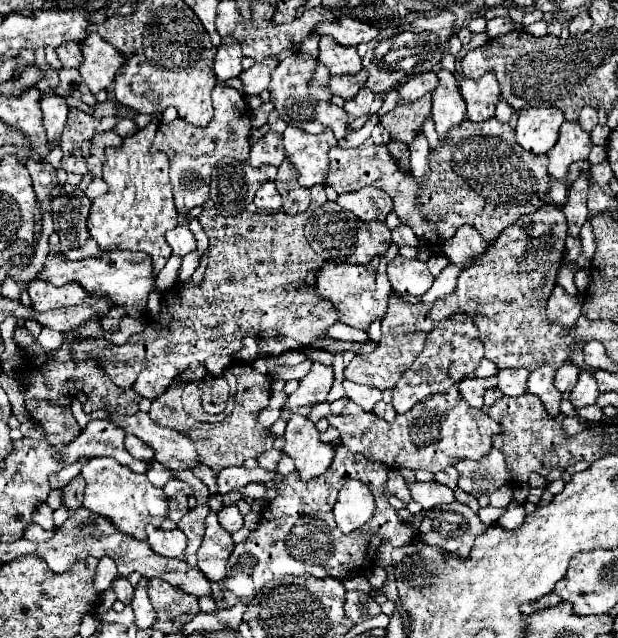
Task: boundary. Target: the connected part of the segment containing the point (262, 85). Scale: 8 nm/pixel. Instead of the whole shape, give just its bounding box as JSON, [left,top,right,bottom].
[238,59,278,97]

